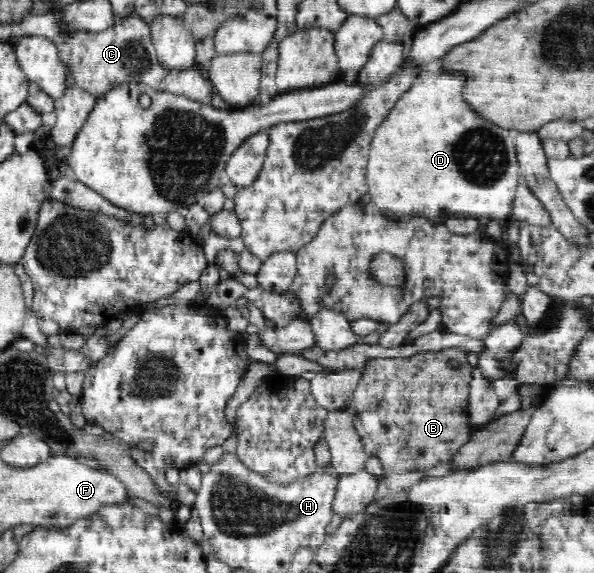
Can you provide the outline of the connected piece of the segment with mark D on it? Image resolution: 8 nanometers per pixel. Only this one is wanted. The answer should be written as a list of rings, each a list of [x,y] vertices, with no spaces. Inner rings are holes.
[[[437,64],[428,69],[420,69],[409,85],[409,89],[399,96],[394,103],[393,109],[385,116],[382,124],[376,129],[370,147],[369,159],[369,194],[372,201],[380,204],[381,207],[388,209],[393,216],[425,216],[444,224],[447,218],[455,217],[457,214],[467,214],[467,217],[478,220],[480,216],[485,216],[489,220],[507,221],[512,216],[517,200],[517,192],[522,184],[520,166],[516,159],[515,137],[518,133],[516,129],[503,129],[489,119],[481,117],[471,103],[467,103],[463,91],[467,85],[467,75],[465,71],[447,71],[443,65]]]

